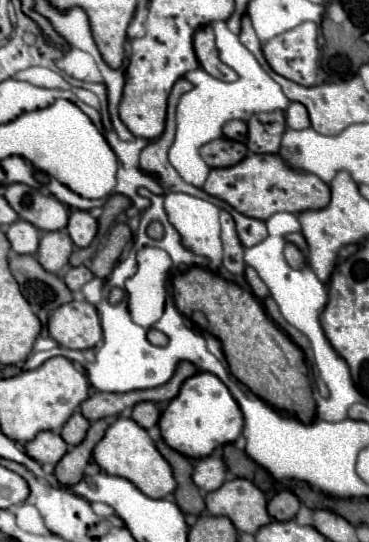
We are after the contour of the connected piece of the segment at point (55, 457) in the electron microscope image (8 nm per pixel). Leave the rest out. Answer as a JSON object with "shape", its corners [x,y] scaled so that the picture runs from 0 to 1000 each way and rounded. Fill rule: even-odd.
{"shape":[[[108,797],[65,830],[103,856],[152,856],[184,834],[184,819],[168,815],[168,804],[152,797]]]}

